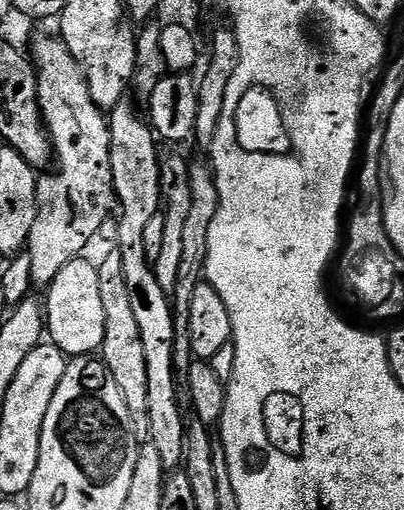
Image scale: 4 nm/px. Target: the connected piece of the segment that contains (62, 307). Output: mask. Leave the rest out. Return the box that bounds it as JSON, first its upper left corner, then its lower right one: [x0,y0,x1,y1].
[44,257,105,357]

